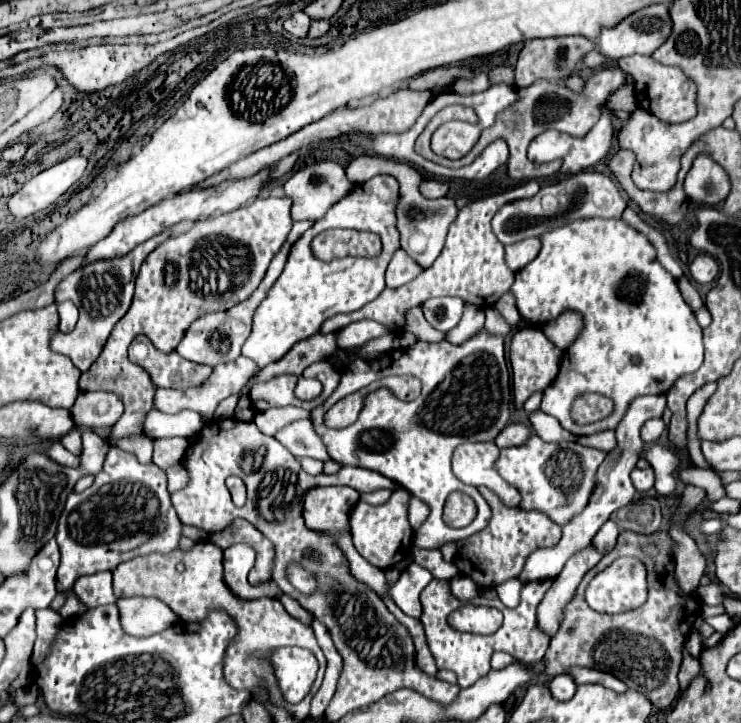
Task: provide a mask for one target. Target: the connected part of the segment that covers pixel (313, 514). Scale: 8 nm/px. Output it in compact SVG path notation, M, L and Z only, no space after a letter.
M321 486L311 488L303 502L303 518L309 528L349 534L349 514L359 502L359 492L349 486Z

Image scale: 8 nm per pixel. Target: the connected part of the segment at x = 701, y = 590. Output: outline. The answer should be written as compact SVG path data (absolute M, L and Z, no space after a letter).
M711 582L709 586L699 586L695 590L695 594L699 596L699 600L703 604L707 604L707 606L719 606L721 604L721 596L723 596L723 588L721 588L721 584Z

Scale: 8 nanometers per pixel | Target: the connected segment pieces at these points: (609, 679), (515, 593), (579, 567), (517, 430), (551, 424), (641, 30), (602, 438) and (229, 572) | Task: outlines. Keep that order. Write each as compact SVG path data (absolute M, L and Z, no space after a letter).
M577 666L575 670L567 670L567 674L575 680L575 684L601 684L601 686L611 688L615 692L627 690L627 686L621 680L617 680L615 676L611 676L607 672L597 672L597 670L591 670L591 668Z
M509 580L509 582L503 582L501 586L497 586L495 590L507 608L515 608L521 600L521 588L523 588L523 584L519 580Z
M593 546L569 558L563 572L553 580L551 588L547 590L545 598L537 608L537 622L543 632L553 636L559 630L559 622L563 620L563 610L567 602L571 602L571 598L575 596L575 590L583 580L585 572L589 572L601 558L603 554L599 554Z
M509 424L509 426L499 434L499 438L495 438L495 444L497 444L499 448L519 446L519 444L523 444L529 436L531 436L531 430L525 428L523 424Z
M541 410L533 412L529 418L531 418L531 426L533 426L535 434L537 434L539 438L547 440L547 442L561 442L561 440L571 440L571 442L573 442L573 440L577 438L577 436L571 436L567 430L563 430L561 424L559 424L555 418L547 416L547 414L541 412Z
M653 4L647 6L631 16L627 16L623 22L619 22L615 28L605 28L599 36L599 50L611 60L619 60L623 56L631 54L645 54L651 56L667 38L671 36L671 16L667 4Z
M613 430L599 432L599 434L593 434L593 436L587 436L587 438L577 438L577 442L585 444L585 446L591 446L591 448L599 448L599 450L609 452L611 446L615 446L615 432Z
M233 544L231 548L223 551L223 567L225 584L231 588L233 594L239 598L251 600L251 598L279 598L283 594L275 582L265 582L259 586L251 586L247 582L247 574L253 568L255 562L255 550L247 544Z

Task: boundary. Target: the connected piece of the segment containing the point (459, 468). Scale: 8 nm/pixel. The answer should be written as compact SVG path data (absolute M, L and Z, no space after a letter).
M467 442L453 454L453 472L461 482L471 486L487 486L501 498L505 506L517 508L521 494L493 468L497 456L499 448L493 442Z

